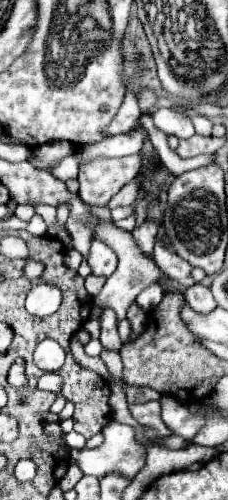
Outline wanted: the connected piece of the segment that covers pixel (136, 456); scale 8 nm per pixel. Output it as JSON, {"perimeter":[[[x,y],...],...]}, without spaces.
{"perimeter":[[[44,423],[44,431],[50,435],[52,441],[60,443],[66,451],[68,451],[68,459],[70,463],[76,463],[84,475],[90,475],[90,469],[96,471],[96,473],[108,473],[108,471],[120,471],[124,475],[136,475],[144,463],[146,463],[146,449],[138,443],[136,439],[136,433],[130,425],[122,425],[122,423],[110,423],[106,429],[104,429],[104,443],[102,447],[98,449],[80,449],[72,450],[66,445],[64,441],[64,435],[60,433],[60,425],[58,423]]]}

